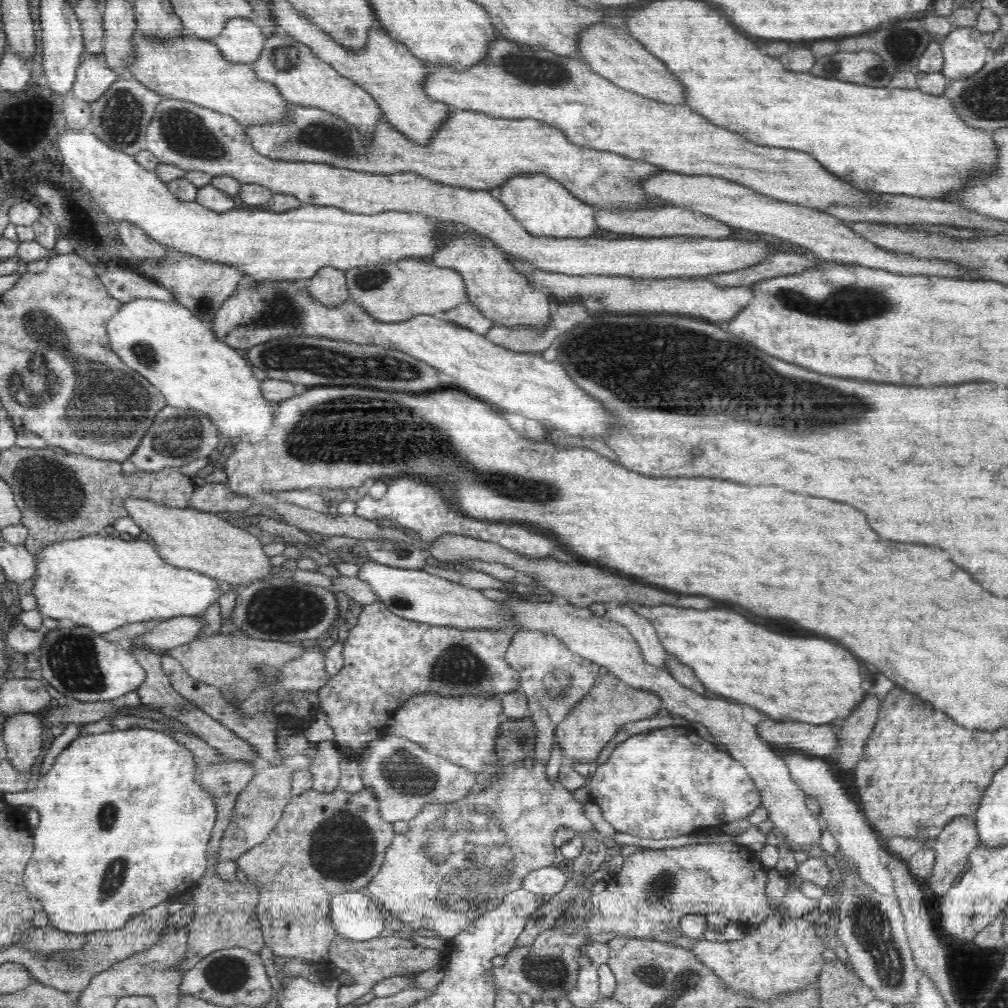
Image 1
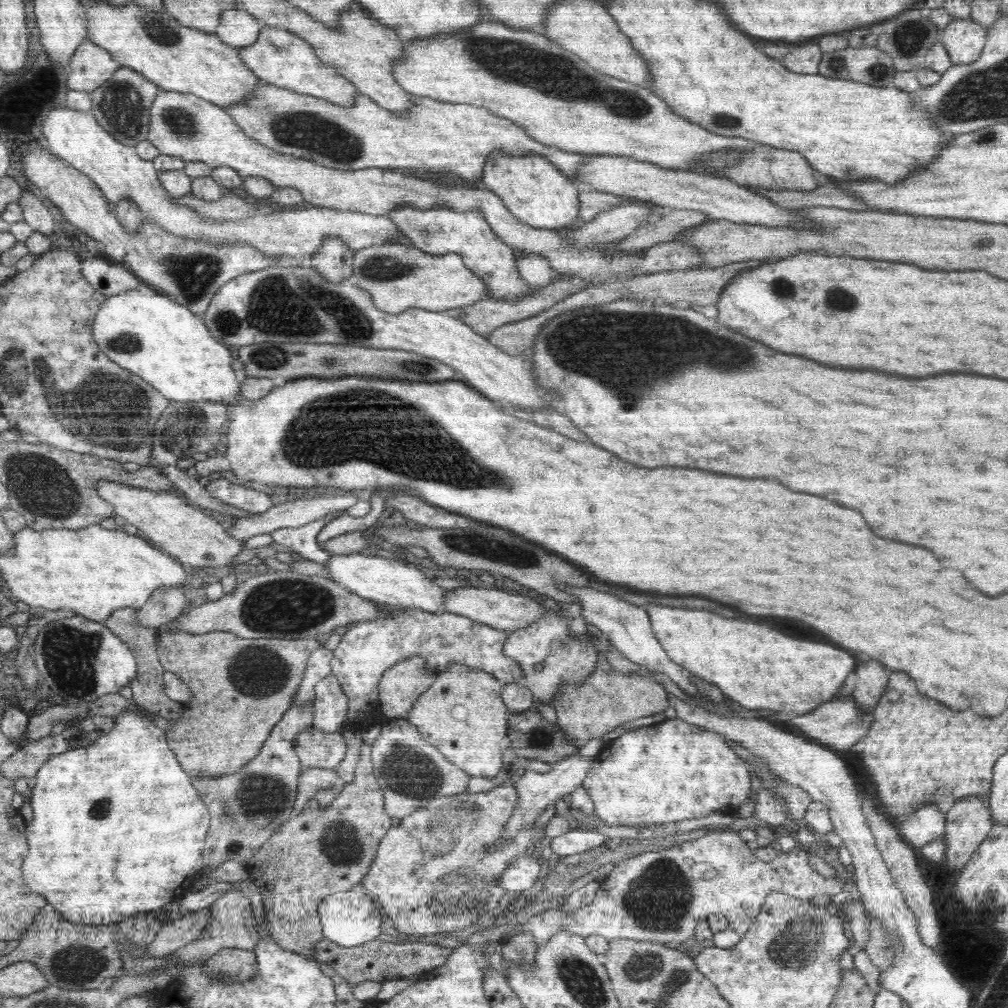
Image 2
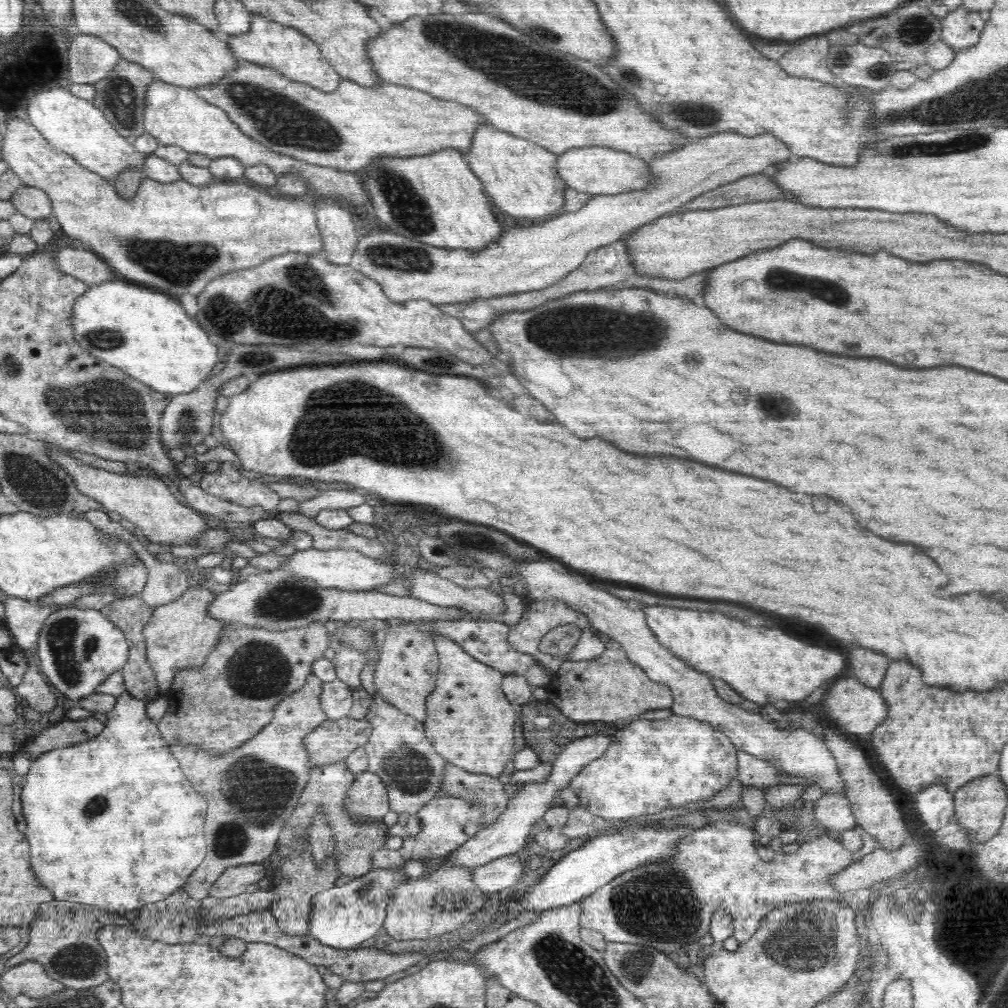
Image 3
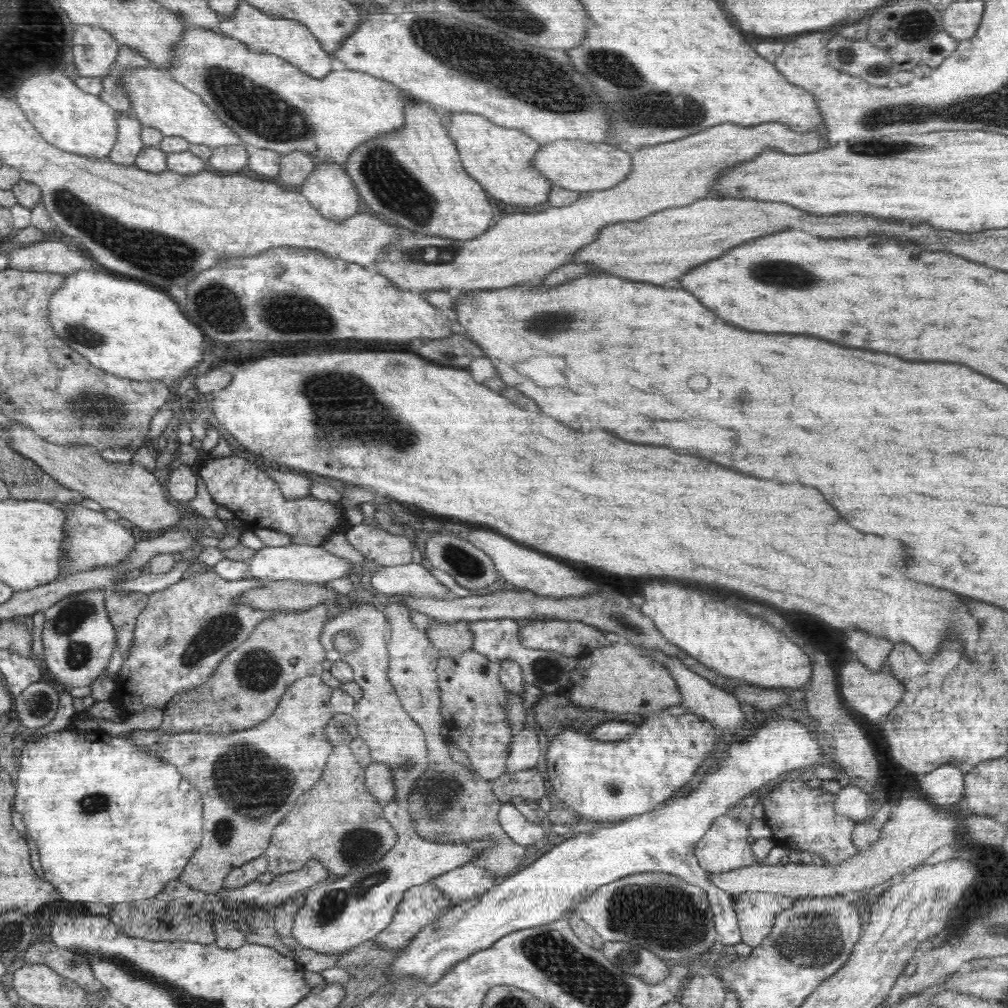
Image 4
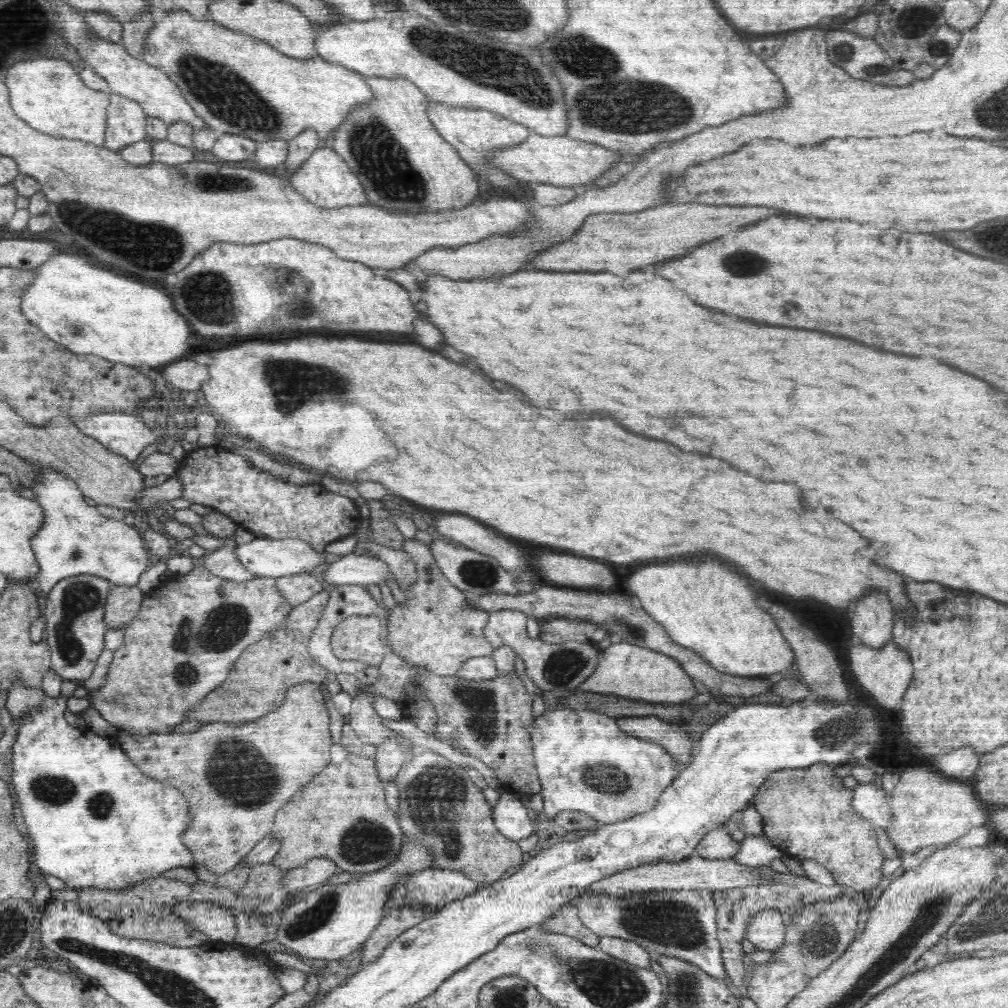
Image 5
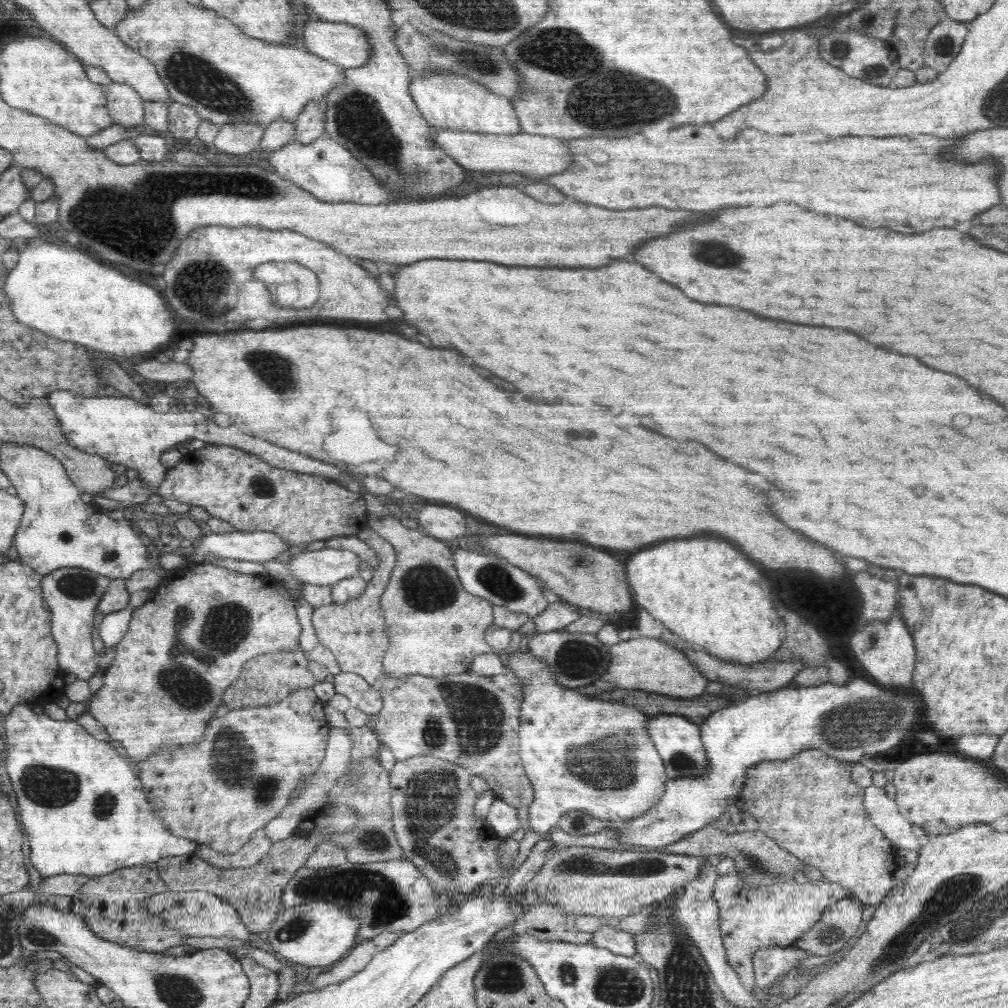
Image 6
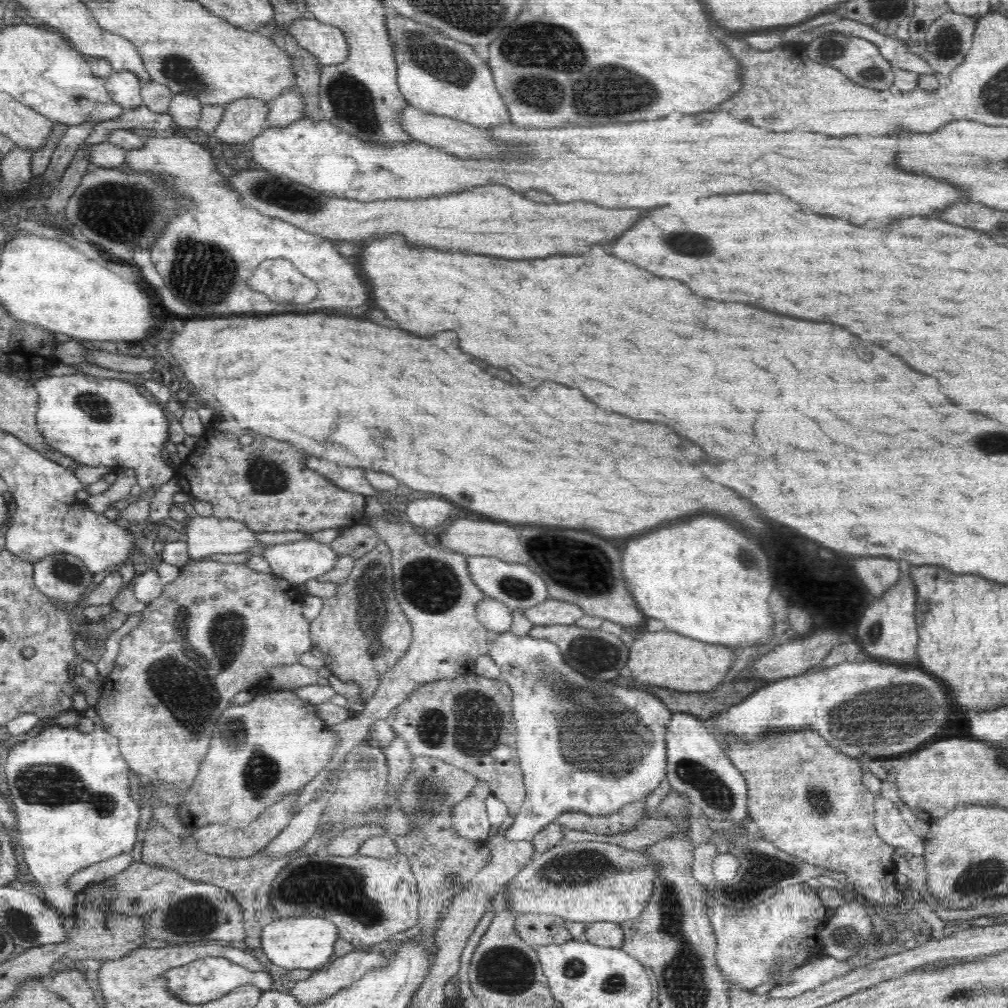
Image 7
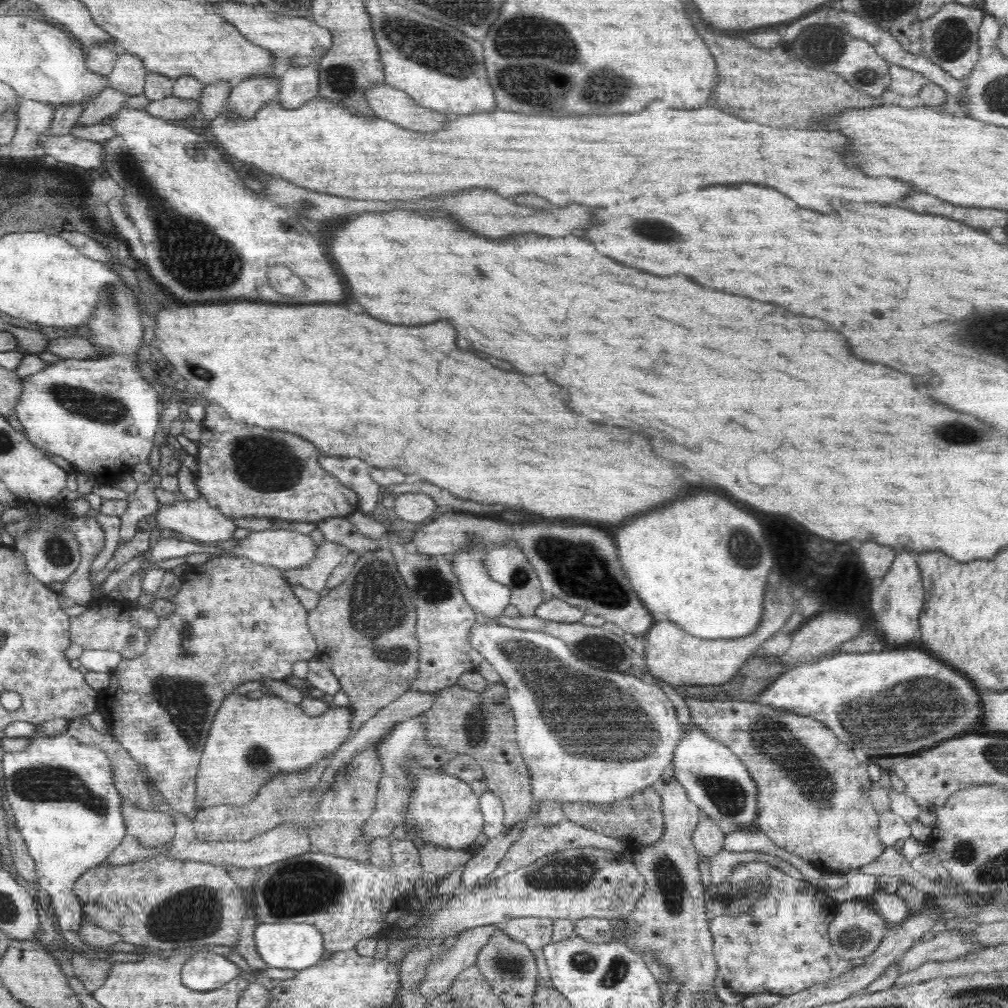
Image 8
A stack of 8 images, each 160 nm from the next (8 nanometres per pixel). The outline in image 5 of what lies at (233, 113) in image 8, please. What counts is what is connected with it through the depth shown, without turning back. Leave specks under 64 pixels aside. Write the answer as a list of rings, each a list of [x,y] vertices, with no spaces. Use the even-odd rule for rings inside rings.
[[[220,134],[211,151],[218,163],[242,162],[253,159],[257,150],[256,141],[240,134]]]

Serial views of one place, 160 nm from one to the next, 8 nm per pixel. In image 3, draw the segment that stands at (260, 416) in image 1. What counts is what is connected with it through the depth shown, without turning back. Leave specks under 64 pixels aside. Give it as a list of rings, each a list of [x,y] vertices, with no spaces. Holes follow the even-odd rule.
[[[126,282],[89,286],[72,307],[74,340],[93,357],[169,395],[195,391],[209,379],[218,361],[218,348],[199,323],[186,314],[179,300]]]

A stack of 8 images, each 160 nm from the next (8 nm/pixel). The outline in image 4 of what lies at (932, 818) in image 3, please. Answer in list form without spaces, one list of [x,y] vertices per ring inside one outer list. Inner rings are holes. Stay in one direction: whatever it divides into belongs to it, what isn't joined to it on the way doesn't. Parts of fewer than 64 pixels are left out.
[[[942,764],[930,774],[916,774],[916,780],[920,778],[916,785],[928,802],[938,807],[949,807],[964,797],[964,776],[956,764]]]

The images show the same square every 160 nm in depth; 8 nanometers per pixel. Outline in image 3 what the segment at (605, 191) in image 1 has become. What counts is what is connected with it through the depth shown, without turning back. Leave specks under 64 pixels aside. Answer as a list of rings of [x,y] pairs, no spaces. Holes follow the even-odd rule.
[[[242,60],[232,72],[215,83],[196,87],[195,93],[224,110],[230,120],[252,140],[277,154],[348,173],[359,172],[360,168],[365,168],[376,158],[412,158],[440,150],[458,150],[463,155],[468,154],[477,126],[489,123],[473,108],[456,101],[434,98],[418,89],[384,82],[364,87],[343,78],[336,90],[324,92],[294,81],[272,67]]]

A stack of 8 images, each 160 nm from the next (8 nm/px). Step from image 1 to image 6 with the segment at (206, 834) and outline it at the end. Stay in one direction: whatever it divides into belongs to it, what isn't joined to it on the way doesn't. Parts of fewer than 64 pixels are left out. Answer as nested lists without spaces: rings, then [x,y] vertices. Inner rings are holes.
[[[32,705],[18,706],[12,713],[8,714],[4,718],[3,732],[7,735],[7,742],[5,743],[6,751],[4,757],[6,762],[6,772],[11,780],[13,786],[13,792],[16,793],[18,806],[20,806],[20,823],[23,826],[23,830],[29,838],[30,850],[27,852],[32,866],[36,868],[41,876],[51,877],[57,874],[77,874],[88,875],[92,878],[96,878],[124,867],[142,866],[148,863],[153,863],[162,857],[168,855],[192,855],[199,849],[200,844],[188,840],[188,838],[178,837],[173,835],[162,823],[155,817],[152,808],[146,798],[142,781],[138,778],[132,768],[130,762],[118,753],[118,750],[112,746],[110,741],[103,741],[97,739],[94,735],[91,735],[78,721],[77,719],[70,721],[58,721],[54,720],[42,711],[41,714],[35,713],[35,707]]]

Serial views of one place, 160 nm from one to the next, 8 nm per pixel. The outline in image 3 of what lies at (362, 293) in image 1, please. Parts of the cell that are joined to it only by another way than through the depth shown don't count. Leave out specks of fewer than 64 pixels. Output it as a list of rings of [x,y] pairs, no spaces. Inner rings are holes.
[[[724,131],[706,138],[691,139],[684,143],[684,146],[678,146],[676,150],[668,151],[668,154],[662,154],[647,161],[654,181],[642,190],[624,191],[611,195],[591,195],[590,200],[580,210],[568,212],[568,214],[560,212],[558,216],[535,222],[531,226],[512,226],[502,232],[497,241],[492,241],[479,251],[440,248],[413,241],[394,232],[373,232],[371,235],[359,237],[355,252],[355,266],[364,276],[378,282],[386,297],[394,303],[425,300],[440,306],[540,290],[556,284],[578,268],[588,253],[594,249],[622,240],[625,234],[631,233],[635,228],[674,212],[701,194],[740,178],[766,172],[778,163],[785,163],[790,155],[790,148],[784,142],[766,133],[748,137],[738,132]]]

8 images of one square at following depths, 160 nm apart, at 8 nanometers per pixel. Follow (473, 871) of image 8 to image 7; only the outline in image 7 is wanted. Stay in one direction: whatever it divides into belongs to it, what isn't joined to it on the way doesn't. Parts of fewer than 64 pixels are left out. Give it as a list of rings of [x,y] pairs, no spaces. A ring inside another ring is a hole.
[[[508,631],[498,634],[489,646],[488,656],[500,669],[500,679],[509,684],[513,693],[512,713],[517,729],[516,750],[523,773],[523,782],[525,783],[526,798],[524,804],[522,804],[520,812],[514,817],[513,824],[503,833],[508,842],[531,841],[539,830],[542,830],[549,822],[556,821],[557,816],[566,811],[580,811],[592,816],[612,814],[629,802],[644,800],[667,777],[666,724],[670,722],[674,713],[671,707],[673,704],[669,704],[669,700],[656,698],[654,694],[638,690],[638,688],[622,686],[622,684],[616,686],[612,682],[598,682],[596,679],[586,678],[584,674],[579,674],[576,670],[573,670],[564,661],[558,646],[548,640],[537,640],[531,638],[530,635],[514,636],[512,632]]]

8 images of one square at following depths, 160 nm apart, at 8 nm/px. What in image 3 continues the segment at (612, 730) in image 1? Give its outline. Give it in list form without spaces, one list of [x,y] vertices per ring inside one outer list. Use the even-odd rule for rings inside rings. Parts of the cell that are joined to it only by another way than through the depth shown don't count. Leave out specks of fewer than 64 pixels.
[[[616,641],[606,643],[604,652],[597,658],[582,661],[565,661],[545,688],[548,700],[565,717],[578,723],[606,722],[626,719],[645,711],[672,709],[673,693],[664,683],[652,681],[646,672],[631,662],[626,651]]]

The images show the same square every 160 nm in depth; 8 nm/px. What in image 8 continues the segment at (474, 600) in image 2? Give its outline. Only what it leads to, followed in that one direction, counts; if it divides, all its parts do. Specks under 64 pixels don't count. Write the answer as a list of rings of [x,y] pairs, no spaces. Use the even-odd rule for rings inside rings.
[[[283,529],[251,531],[234,547],[226,550],[231,557],[249,558],[252,562],[279,568],[297,569],[316,556],[317,546],[310,535]]]

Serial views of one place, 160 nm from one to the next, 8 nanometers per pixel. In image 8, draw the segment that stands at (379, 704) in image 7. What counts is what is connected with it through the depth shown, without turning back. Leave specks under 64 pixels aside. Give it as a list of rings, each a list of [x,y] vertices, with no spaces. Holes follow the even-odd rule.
[[[403,535],[386,537],[390,542],[396,566],[404,583],[406,583],[407,594],[412,604],[416,605],[416,635],[420,644],[419,651],[419,674],[412,682],[411,690],[415,692],[440,692],[456,684],[458,678],[467,672],[476,671],[485,660],[482,654],[470,645],[470,630],[476,626],[476,610],[468,604],[465,596],[460,590],[458,578],[452,572],[451,560],[453,555],[426,555],[410,552],[404,547],[408,538]]]

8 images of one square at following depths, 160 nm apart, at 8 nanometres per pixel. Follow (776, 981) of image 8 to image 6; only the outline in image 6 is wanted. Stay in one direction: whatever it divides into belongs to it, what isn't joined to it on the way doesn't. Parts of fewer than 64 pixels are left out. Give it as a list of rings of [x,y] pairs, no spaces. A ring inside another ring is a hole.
[[[737,872],[718,875],[712,897],[719,905],[719,931],[727,961],[737,972],[744,988],[755,991],[753,956],[760,948],[792,946],[820,920],[832,904],[848,895],[843,886],[828,880],[821,885],[816,885],[815,882],[799,884],[788,880],[772,886],[753,888],[745,886],[743,878]]]

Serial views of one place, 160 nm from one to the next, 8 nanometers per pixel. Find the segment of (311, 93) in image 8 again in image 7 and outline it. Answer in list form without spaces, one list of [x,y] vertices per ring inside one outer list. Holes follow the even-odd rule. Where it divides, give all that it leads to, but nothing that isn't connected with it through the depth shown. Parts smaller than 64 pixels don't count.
[[[296,86],[273,98],[269,107],[270,112],[266,115],[265,128],[286,126],[304,117],[304,95]]]

